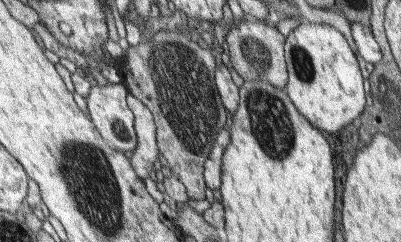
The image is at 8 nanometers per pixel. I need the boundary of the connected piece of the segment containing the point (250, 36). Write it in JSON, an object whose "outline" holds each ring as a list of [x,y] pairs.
{"outline":[[[241,21],[224,37],[230,45],[232,64],[242,78],[249,81],[262,79],[286,90],[291,77],[286,51],[288,37],[280,33],[276,25],[267,21],[259,23]]]}

